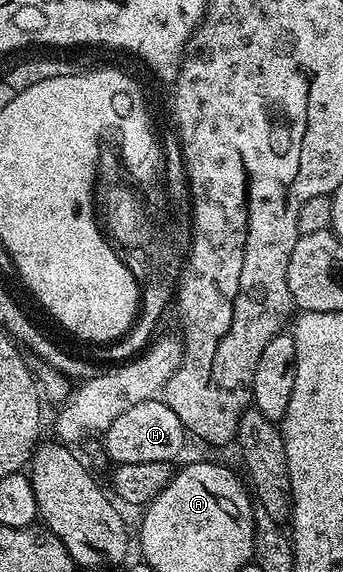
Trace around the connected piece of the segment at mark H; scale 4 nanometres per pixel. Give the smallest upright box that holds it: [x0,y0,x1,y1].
[103,398,187,464]

